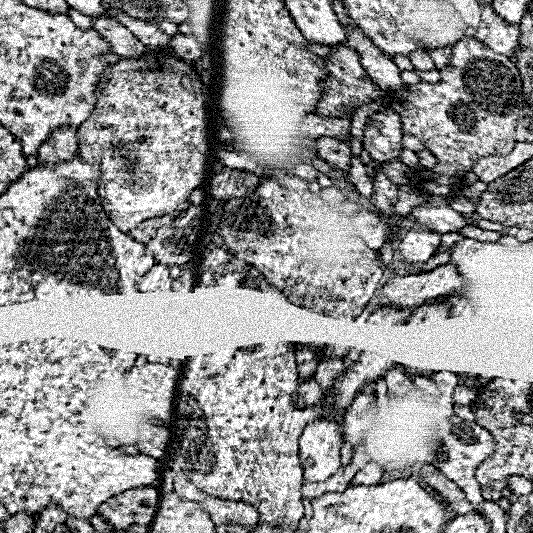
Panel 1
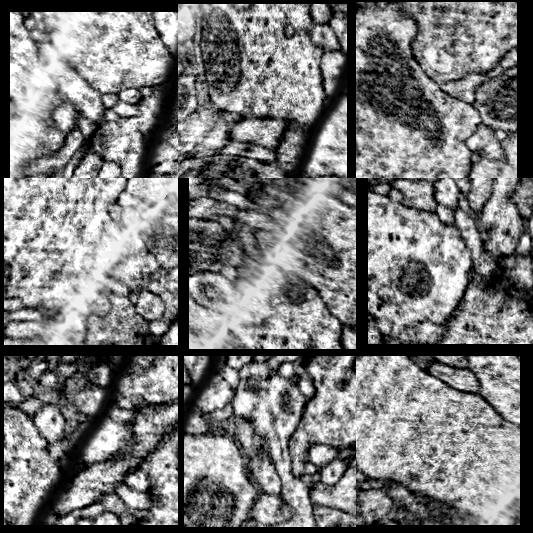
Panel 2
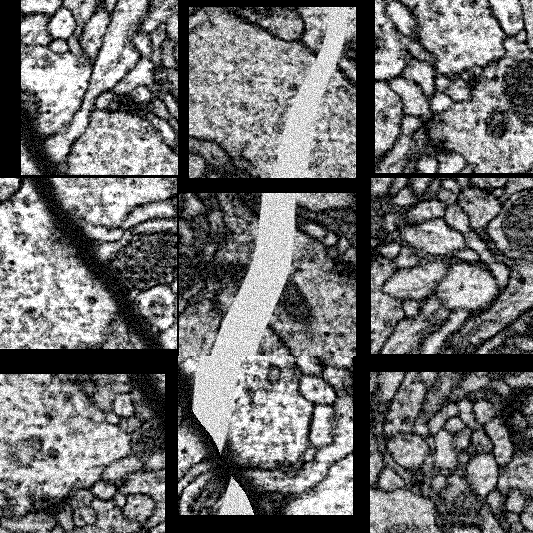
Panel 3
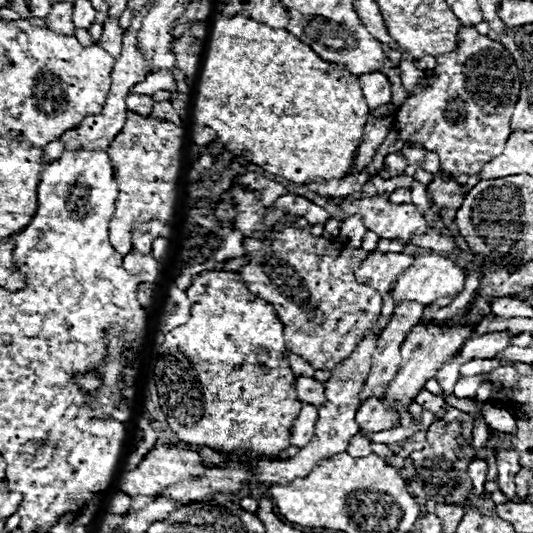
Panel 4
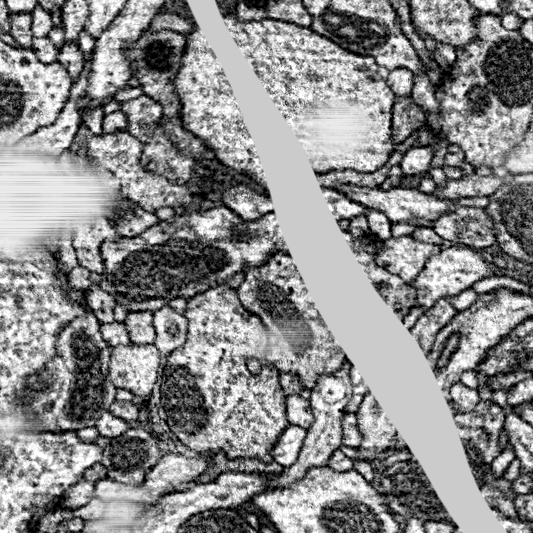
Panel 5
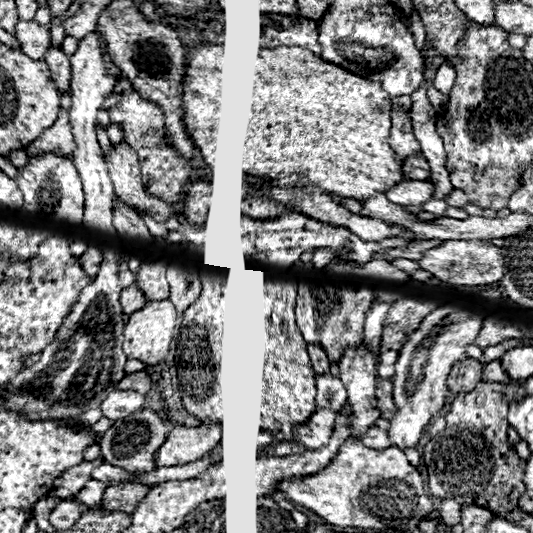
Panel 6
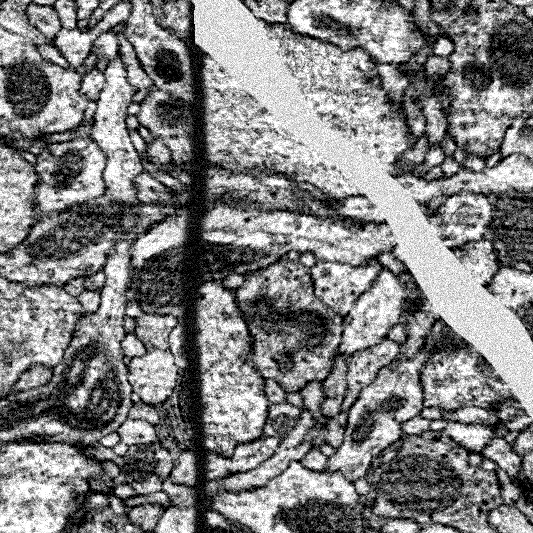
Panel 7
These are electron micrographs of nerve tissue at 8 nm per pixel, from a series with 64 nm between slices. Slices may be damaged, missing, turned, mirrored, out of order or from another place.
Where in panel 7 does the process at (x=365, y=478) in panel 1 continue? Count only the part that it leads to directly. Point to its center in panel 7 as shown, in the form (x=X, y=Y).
(x=315, y=460)

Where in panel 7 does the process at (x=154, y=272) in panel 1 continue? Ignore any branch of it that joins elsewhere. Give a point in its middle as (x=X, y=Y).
(x=132, y=347)

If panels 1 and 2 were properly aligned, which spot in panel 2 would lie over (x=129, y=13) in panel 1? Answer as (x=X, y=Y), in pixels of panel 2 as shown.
(x=482, y=215)

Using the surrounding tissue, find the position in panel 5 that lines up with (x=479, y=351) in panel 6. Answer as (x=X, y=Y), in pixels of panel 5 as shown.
(x=475, y=383)

